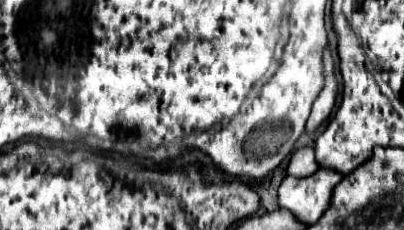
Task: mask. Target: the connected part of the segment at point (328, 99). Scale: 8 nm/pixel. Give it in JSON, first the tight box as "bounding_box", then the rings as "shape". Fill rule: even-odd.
{"bounding_box":[305,47,339,133],"shape":[[[325,47],[325,51],[323,51],[323,77],[325,77],[325,83],[323,83],[323,89],[317,95],[315,103],[313,103],[305,133],[313,133],[323,121],[329,119],[329,115],[333,111],[333,105],[335,105],[335,99],[337,99],[339,81],[335,77],[335,63],[333,63],[329,47]]]}

